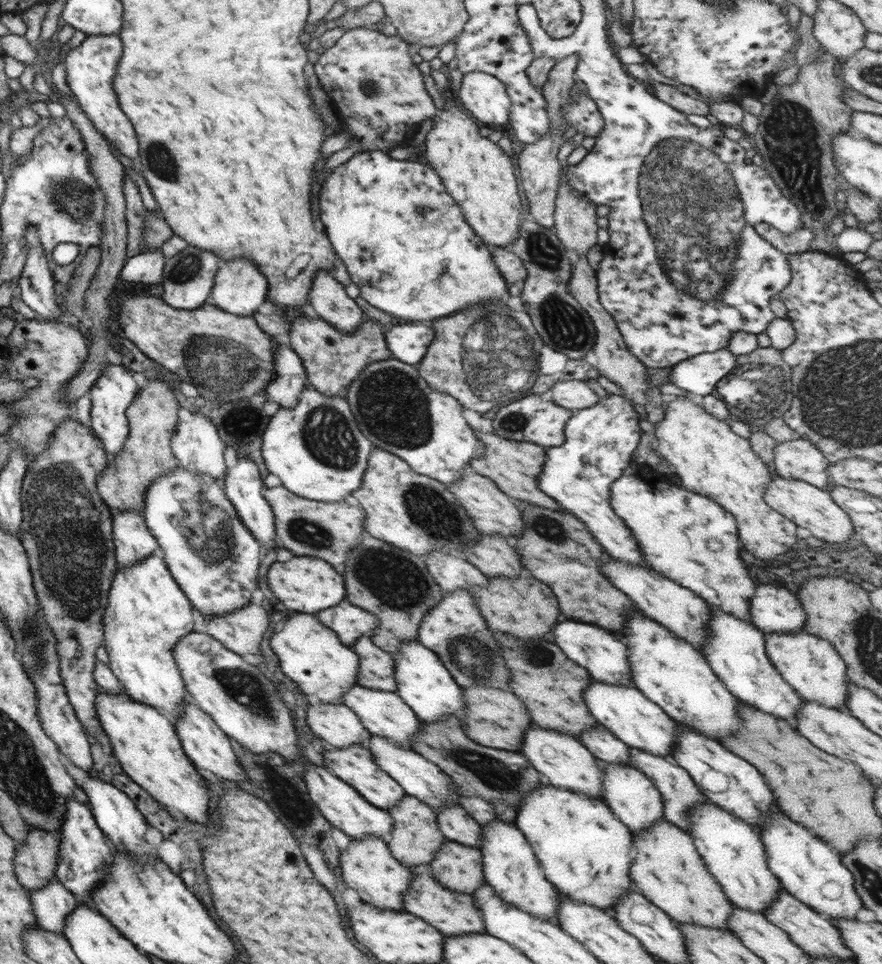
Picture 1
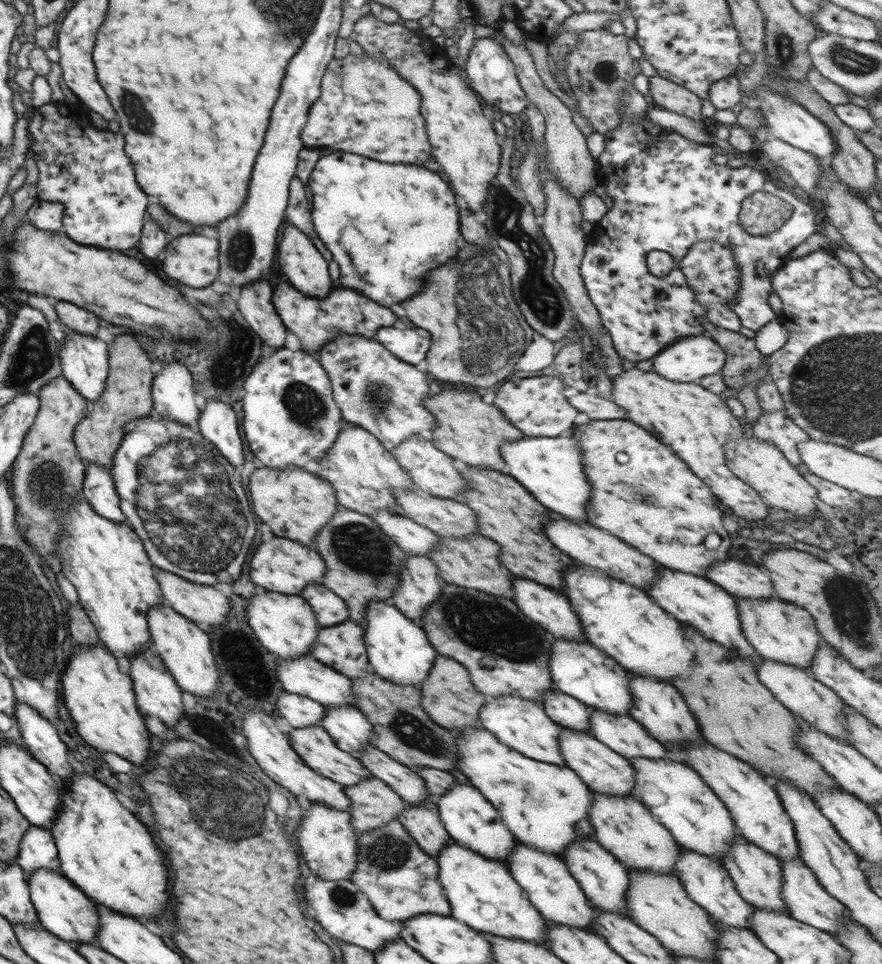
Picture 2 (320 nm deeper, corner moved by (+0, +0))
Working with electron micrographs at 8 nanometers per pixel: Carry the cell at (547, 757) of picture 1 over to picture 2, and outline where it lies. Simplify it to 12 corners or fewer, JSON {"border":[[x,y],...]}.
{"border":[[487,697],[482,727],[521,755],[565,765],[542,704]]}

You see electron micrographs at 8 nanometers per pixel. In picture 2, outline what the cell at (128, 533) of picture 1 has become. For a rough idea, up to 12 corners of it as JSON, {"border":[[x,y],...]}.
{"border":[[86,467],[82,496],[100,516],[126,523],[106,468]]}

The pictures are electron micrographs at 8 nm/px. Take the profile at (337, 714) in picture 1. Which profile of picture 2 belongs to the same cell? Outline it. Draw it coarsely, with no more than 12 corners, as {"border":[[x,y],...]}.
{"border":[[282,693],[278,712],[294,728],[318,726],[328,707],[307,696]]}

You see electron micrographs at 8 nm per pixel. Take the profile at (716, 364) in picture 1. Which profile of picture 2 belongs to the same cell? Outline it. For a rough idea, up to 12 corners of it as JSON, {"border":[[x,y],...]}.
{"border":[[708,334],[669,344],[653,370],[674,382],[720,373],[726,353]]}

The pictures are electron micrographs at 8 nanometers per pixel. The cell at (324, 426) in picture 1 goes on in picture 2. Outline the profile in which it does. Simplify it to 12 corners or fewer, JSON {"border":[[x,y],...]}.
{"border":[[285,346],[244,381],[242,430],[274,470],[344,428],[320,361]]}

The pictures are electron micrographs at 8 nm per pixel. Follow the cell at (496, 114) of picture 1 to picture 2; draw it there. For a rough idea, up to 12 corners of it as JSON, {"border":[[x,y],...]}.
{"border":[[496,38],[473,40],[461,73],[484,105],[508,114],[529,104]]}

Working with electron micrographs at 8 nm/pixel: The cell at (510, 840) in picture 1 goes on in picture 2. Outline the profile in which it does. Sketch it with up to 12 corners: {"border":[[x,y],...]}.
{"border":[[472,784],[435,797],[455,841],[507,865],[517,838]]}

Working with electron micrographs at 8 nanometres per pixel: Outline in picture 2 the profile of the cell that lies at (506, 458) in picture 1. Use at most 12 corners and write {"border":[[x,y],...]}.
{"border":[[472,389],[424,400],[433,445],[508,474],[500,447],[524,438]]}

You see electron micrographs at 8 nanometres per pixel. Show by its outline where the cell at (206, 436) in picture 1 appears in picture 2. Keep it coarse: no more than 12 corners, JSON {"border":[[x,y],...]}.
{"border":[[179,360],[152,381],[154,412],[191,428],[201,414]]}

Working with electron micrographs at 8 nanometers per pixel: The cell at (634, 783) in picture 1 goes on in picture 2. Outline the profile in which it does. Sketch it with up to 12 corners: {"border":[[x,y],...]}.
{"border":[[563,727],[565,765],[593,792],[633,796],[629,759]]}

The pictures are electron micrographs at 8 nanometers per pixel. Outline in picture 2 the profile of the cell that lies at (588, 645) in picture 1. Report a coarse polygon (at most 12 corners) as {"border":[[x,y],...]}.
{"border":[[514,576],[513,601],[554,638],[585,638],[562,591]]}

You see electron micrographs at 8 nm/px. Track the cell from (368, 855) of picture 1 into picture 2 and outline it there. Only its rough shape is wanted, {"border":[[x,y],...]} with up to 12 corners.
{"border":[[310,803],[294,832],[322,880],[350,880],[359,853],[351,813]]}

